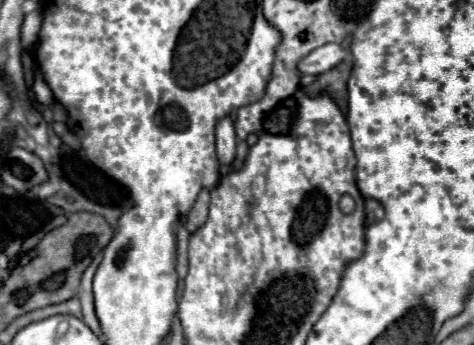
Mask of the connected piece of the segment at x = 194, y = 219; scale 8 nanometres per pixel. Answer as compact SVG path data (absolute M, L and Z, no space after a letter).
M202 190L202 192L200 192L200 196L198 196L198 200L194 202L194 206L192 206L190 214L188 214L186 228L188 228L188 232L190 232L190 234L192 234L192 232L196 232L196 230L204 224L206 216L208 216L208 204L210 204L210 192L208 192L208 190Z

